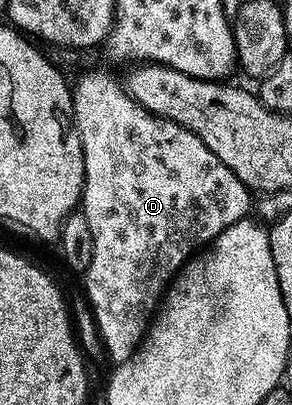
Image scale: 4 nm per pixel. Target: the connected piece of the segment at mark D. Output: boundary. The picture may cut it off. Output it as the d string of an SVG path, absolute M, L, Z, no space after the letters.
M88 72L72 88L72 107L70 115L78 130L78 138L82 142L82 154L84 155L84 194L82 197L82 210L86 214L86 222L90 222L90 234L94 237L94 255L90 258L90 266L82 274L84 280L84 292L88 295L88 304L92 307L92 316L96 319L96 328L100 331L100 340L108 351L113 365L126 362L134 354L134 350L144 339L144 333L148 331L148 325L152 323L152 317L168 287L173 276L192 259L193 255L205 246L212 243L226 226L245 219L249 215L248 207L253 207L254 196L245 184L220 161L218 154L198 138L190 130L178 126L178 122L156 116L150 110L146 110L128 93L127 87L120 84L108 72Z

